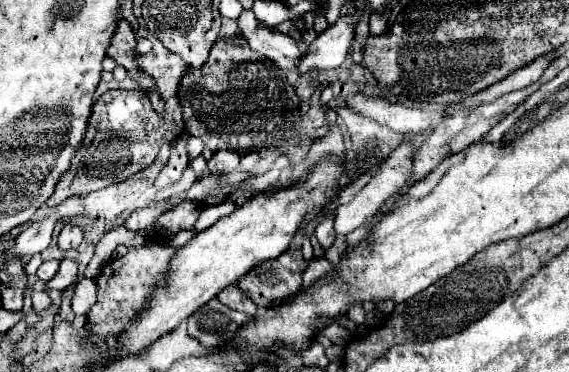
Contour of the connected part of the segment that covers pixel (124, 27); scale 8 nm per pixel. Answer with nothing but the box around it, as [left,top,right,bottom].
[107,19,163,111]

